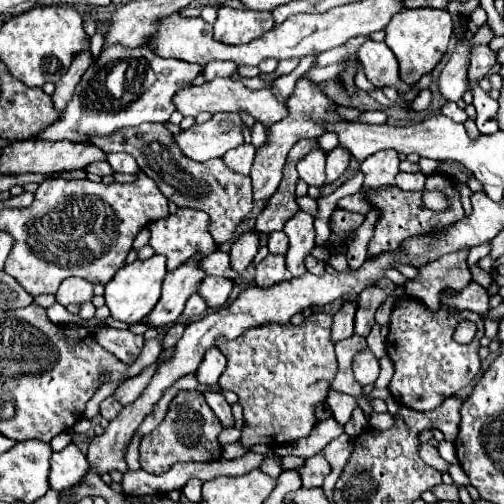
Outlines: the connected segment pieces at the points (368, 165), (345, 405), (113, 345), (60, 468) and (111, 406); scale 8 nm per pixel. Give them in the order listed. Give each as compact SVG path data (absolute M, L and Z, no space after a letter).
M392 149L376 151L368 159L364 159L360 165L360 171L364 173L364 187L380 189L396 185L394 177L398 173L398 163L398 153Z
M336 391L328 393L328 403L330 403L330 409L334 413L332 417L338 421L338 425L348 423L352 411L358 407L358 399L356 397L346 395L346 393L336 393Z
M100 327L98 331L94 331L96 341L110 351L112 355L116 355L122 363L130 365L142 351L144 345L144 337L136 335L132 331L122 331L122 329L112 329L112 327Z
M70 443L68 447L64 447L58 453L52 453L50 459L50 487L54 491L64 491L72 485L76 485L80 481L80 477L86 473L88 469L88 461L84 457L84 453Z
M106 397L106 399L100 403L100 415L106 417L108 421L112 421L112 419L118 415L120 409L122 409L122 405L120 405L114 397Z

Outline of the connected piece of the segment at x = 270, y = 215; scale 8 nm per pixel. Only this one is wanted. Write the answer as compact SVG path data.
M304 139L300 143L296 143L292 147L292 151L288 153L286 165L284 165L284 177L280 187L276 189L276 193L268 199L264 211L258 215L256 219L256 229L262 233L272 233L272 231L280 231L284 227L284 223L300 209L296 203L296 195L294 195L294 187L298 181L298 173L296 173L296 163L312 149L318 149L316 141L312 139Z

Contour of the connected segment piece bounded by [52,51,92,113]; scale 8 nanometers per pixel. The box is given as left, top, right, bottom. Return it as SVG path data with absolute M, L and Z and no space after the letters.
M88 51L80 53L80 55L74 59L72 67L68 69L68 73L56 83L56 91L52 93L52 105L54 105L54 109L56 109L58 113L62 113L64 107L66 107L66 103L72 99L74 87L78 85L80 77L84 75L86 67L90 67L90 63L92 63L92 61L90 61L90 53L88 53Z

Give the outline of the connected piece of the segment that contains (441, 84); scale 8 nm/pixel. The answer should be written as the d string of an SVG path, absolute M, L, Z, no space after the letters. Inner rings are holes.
M462 41L446 67L440 73L438 79L438 89L446 101L460 101L462 95L466 93L466 75L468 75L468 65L470 65L470 41Z

